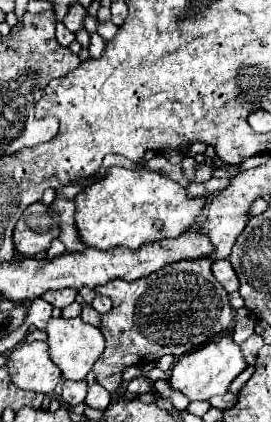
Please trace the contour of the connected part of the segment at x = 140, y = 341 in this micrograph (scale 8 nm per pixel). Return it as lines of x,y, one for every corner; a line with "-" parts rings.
208,259
180,261
180,263
172,263
168,267
162,267
160,271
156,271
148,277
136,279
132,283
128,283
124,279
112,279
106,285
94,287
94,291
98,295
106,295
114,303
112,311
102,315
100,331
106,339
106,349
92,369
98,383
104,389
114,393
120,387
120,381
106,381
106,377
112,377
114,373
124,371
128,365
144,365
144,363
156,361
158,357
162,357
166,353
180,357
184,353
190,353
192,349
198,349
214,335
220,335
232,327
234,309
230,305
230,299
228,299
228,293
224,291
224,287
216,281
216,277
212,277
210,265
212,265
212,261
208,261

